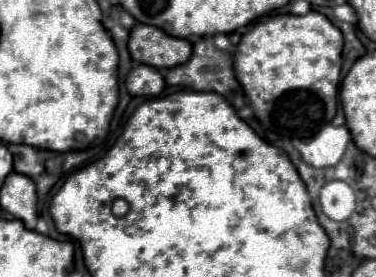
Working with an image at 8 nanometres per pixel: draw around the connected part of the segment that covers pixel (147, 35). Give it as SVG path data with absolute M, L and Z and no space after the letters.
M138 23L130 31L128 49L132 59L152 67L176 67L190 59L192 45L186 39L170 37L154 25Z

